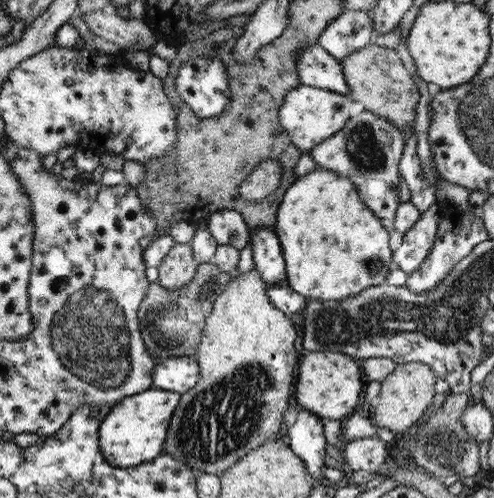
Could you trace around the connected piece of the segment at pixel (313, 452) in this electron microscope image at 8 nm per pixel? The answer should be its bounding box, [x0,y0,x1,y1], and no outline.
[289,407,327,480]

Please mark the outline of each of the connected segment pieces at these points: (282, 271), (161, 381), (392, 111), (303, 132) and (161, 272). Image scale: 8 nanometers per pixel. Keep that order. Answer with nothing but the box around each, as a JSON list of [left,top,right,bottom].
[[251,226,287,284],[152,357,199,395],[340,44,420,132],[277,85,350,153],[157,243,199,290]]

